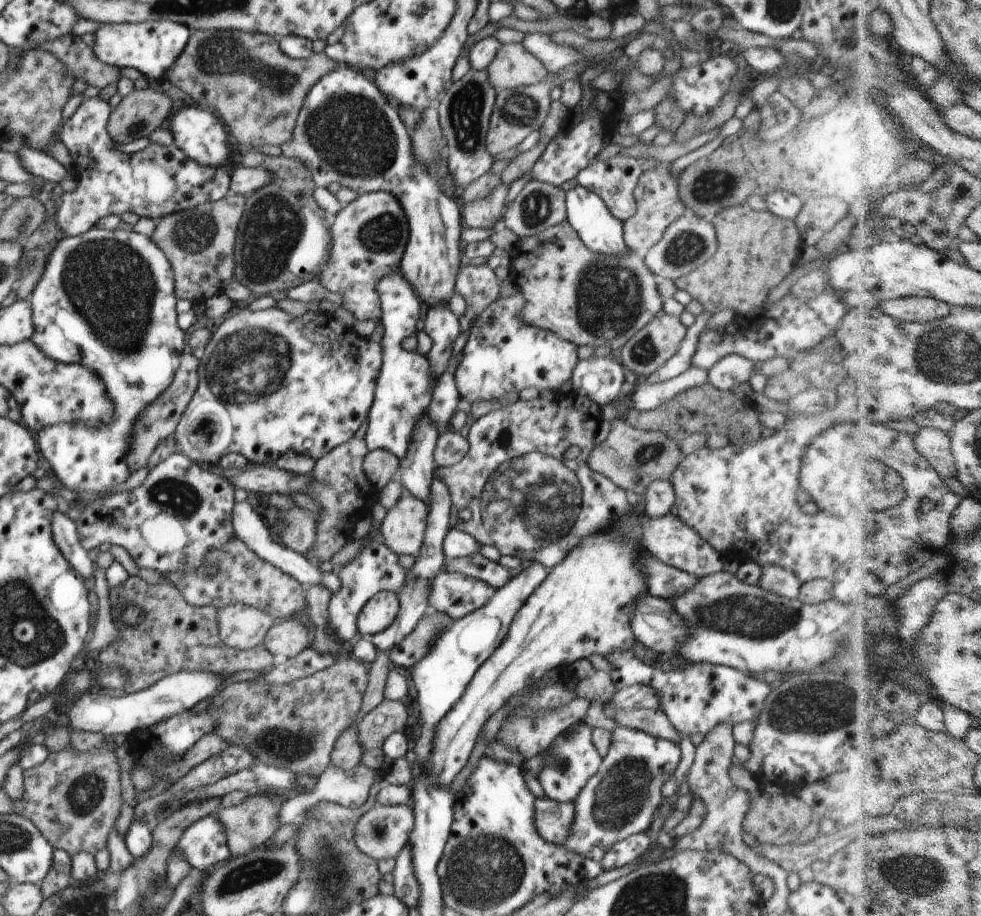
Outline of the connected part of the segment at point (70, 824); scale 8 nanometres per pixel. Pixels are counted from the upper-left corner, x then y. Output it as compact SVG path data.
M68 748L50 752L40 766L23 771L24 794L20 800L13 800L12 811L30 819L54 849L64 849L69 855L75 855L78 851L95 855L106 846L110 829L114 829L118 813L125 803L120 776L122 772L116 754L110 748L94 748L86 752Z

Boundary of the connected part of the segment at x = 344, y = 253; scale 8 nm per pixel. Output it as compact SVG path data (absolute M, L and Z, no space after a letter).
M370 192L359 195L355 200L343 206L331 218L330 234L332 248L328 262L322 267L318 276L321 283L330 291L341 294L342 305L352 310L355 320L377 320L381 318L380 298L376 292L376 284L384 278L394 274L400 267L400 262L409 240L409 226L406 214L400 202L390 192Z

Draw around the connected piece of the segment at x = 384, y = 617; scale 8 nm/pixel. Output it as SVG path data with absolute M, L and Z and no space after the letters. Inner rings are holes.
M391 591L378 592L358 614L357 630L369 639L387 630L394 623L398 612L399 596Z

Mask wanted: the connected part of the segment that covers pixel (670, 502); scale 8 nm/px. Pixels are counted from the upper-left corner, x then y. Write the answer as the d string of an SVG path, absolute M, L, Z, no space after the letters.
M654 480L646 486L641 497L640 508L647 518L661 518L671 513L675 502L675 491L670 481Z

